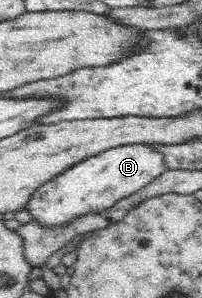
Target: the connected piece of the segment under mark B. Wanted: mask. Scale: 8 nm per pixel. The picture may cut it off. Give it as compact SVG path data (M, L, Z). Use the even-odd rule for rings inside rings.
M132 144L110 148L73 164L41 184L26 204L31 220L43 227L56 229L70 225L77 217L97 214L129 198L165 172L163 154L152 145Z

